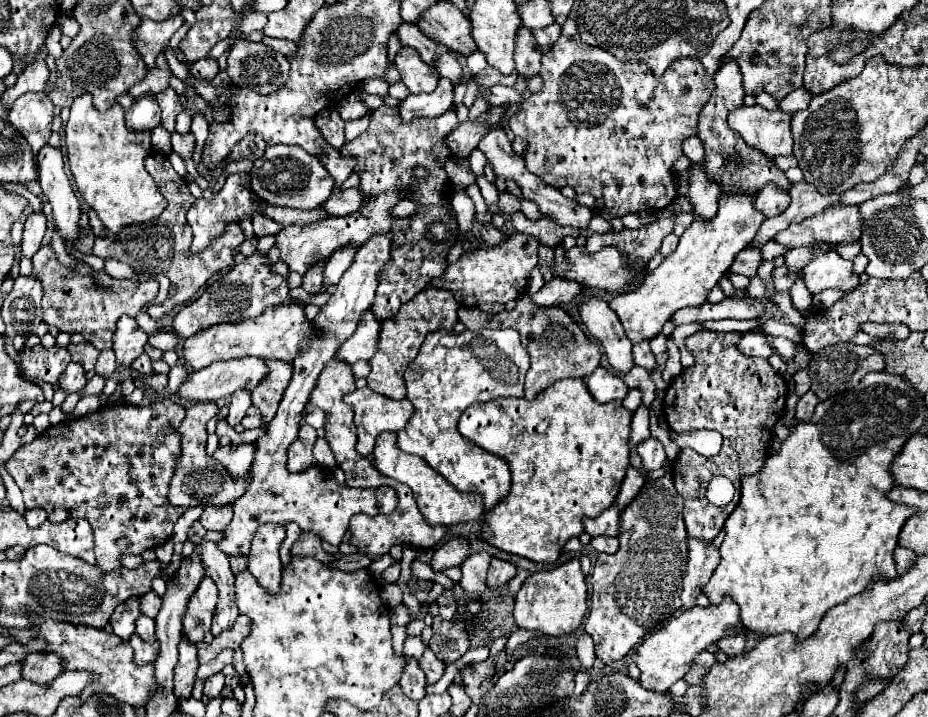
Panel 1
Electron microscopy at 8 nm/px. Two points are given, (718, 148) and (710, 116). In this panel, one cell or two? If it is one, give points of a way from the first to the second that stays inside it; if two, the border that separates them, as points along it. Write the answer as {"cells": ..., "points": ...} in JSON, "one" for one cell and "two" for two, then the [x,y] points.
{"cells":"one","points":[[706,133]]}

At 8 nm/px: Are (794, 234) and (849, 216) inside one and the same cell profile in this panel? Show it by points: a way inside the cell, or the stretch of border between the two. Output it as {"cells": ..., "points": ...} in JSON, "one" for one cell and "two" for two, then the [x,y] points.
{"cells":"one","points":[[819,225]]}

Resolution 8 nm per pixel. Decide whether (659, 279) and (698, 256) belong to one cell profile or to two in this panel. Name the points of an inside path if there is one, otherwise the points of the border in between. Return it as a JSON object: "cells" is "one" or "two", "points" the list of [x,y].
{"cells":"one","points":[[677,270]]}

